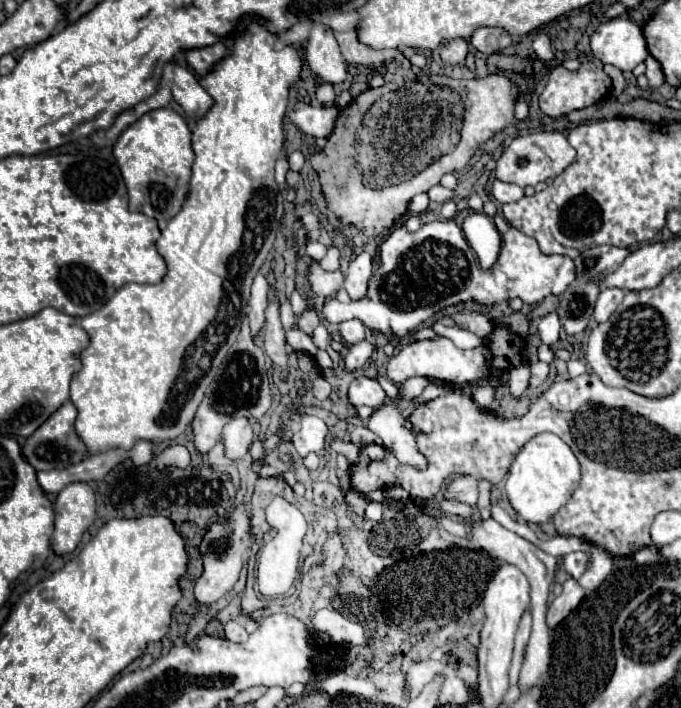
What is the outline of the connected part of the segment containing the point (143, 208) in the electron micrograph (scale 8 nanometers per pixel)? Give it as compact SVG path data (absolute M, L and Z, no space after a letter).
M158 108L130 124L114 144L114 158L124 176L130 208L156 220L170 220L182 206L188 192L194 152L190 146L190 128L172 108Z

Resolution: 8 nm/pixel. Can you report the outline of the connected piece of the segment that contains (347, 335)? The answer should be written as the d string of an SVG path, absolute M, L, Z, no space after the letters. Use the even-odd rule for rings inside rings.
M346 320L340 324L340 334L348 344L356 344L364 338L364 324L360 320Z

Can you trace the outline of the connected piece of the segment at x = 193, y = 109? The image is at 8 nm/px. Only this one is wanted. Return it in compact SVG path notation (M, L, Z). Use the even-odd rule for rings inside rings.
M168 62L162 82L172 88L174 100L184 108L190 118L200 118L212 106L212 98L198 84L196 74L178 66L176 62Z

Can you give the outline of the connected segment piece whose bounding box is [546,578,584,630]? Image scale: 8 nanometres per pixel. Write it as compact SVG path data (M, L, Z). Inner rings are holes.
M568 578L562 584L562 594L558 598L552 600L548 614L546 614L546 624L550 630L554 630L564 618L568 618L568 614L578 608L580 600L584 598L584 590L580 588L580 584L574 578Z

